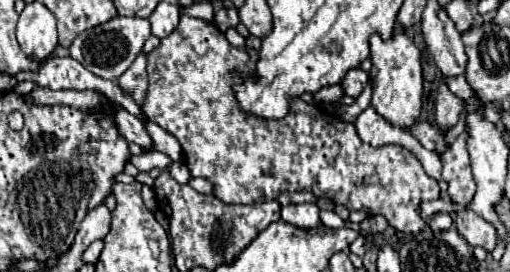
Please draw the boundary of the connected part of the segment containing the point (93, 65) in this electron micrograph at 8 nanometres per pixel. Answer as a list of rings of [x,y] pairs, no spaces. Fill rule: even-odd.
[[[114,17],[94,29],[80,33],[70,45],[70,57],[80,61],[88,71],[104,79],[118,79],[142,51],[144,41],[150,37],[150,21],[140,17]]]

